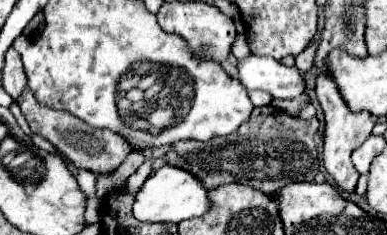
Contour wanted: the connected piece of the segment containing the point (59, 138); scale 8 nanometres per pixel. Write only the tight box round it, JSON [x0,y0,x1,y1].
[16,89,132,175]

